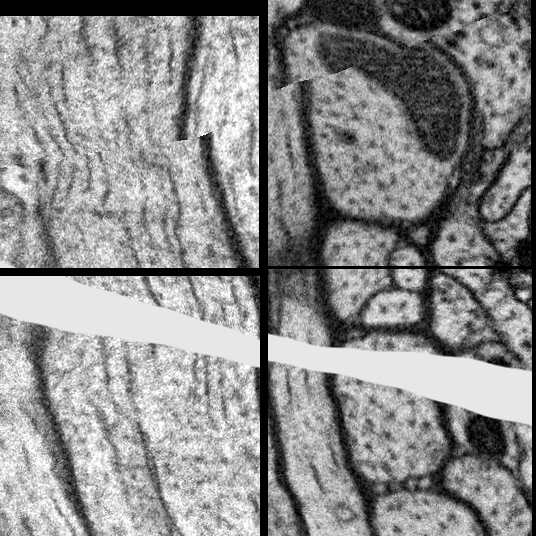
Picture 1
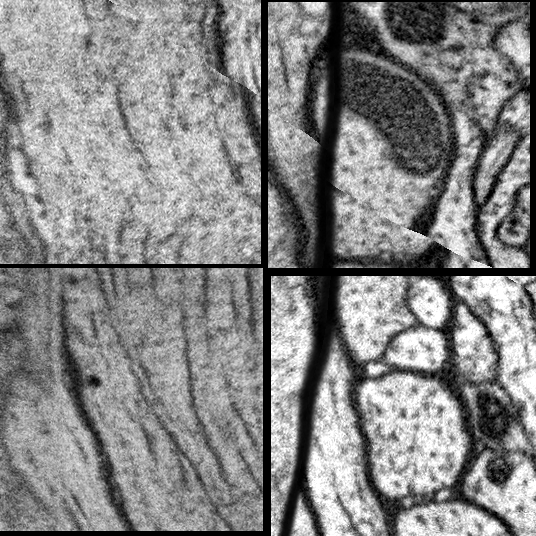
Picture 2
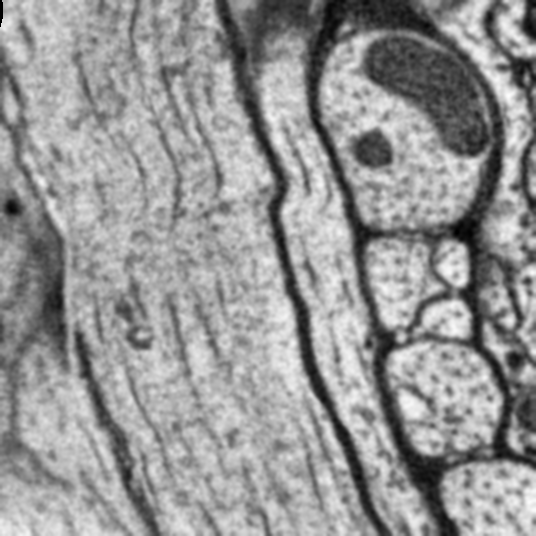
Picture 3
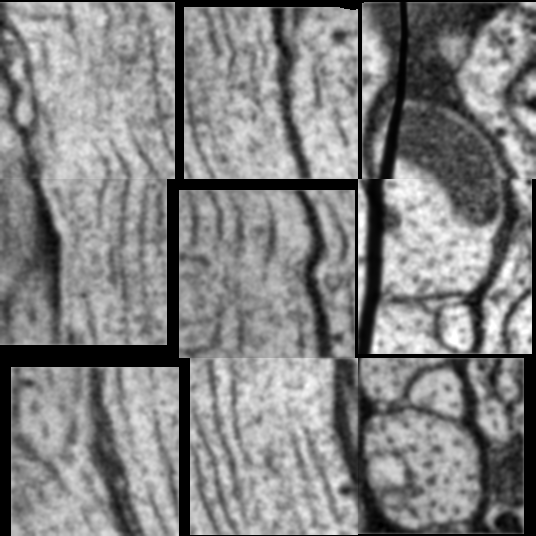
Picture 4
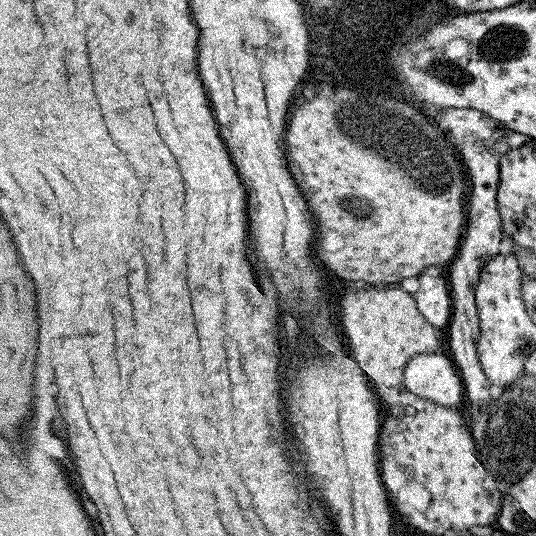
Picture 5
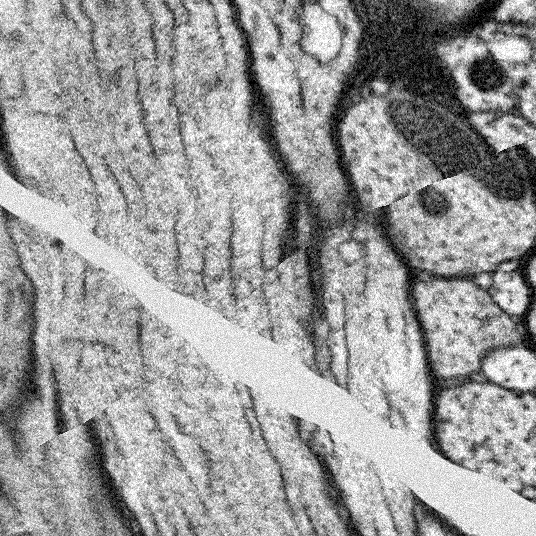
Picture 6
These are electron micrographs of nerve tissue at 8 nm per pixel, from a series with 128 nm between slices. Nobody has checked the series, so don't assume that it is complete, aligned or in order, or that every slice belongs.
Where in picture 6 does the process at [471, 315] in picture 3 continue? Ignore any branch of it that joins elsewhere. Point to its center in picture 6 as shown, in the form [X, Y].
[518, 368]

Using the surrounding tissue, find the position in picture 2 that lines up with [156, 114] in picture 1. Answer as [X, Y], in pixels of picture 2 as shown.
[223, 138]

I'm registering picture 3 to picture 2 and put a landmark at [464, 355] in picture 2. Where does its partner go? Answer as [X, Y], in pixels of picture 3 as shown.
[481, 317]

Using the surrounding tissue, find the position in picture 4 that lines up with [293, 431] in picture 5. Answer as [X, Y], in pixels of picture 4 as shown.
[338, 427]

